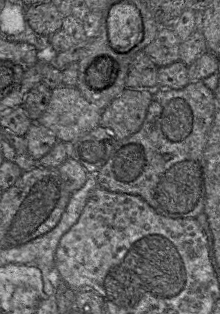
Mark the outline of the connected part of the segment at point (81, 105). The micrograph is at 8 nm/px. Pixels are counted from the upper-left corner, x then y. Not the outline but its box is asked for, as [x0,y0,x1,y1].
[34,87,102,143]

